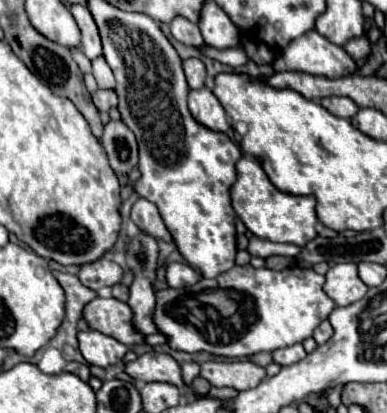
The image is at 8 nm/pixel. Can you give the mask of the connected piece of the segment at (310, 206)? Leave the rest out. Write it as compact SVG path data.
M242 156L236 164L236 184L232 186L232 206L244 226L258 238L270 242L286 242L306 246L306 242L318 236L316 232L316 198L314 196L292 196L274 188L264 174L260 160Z

